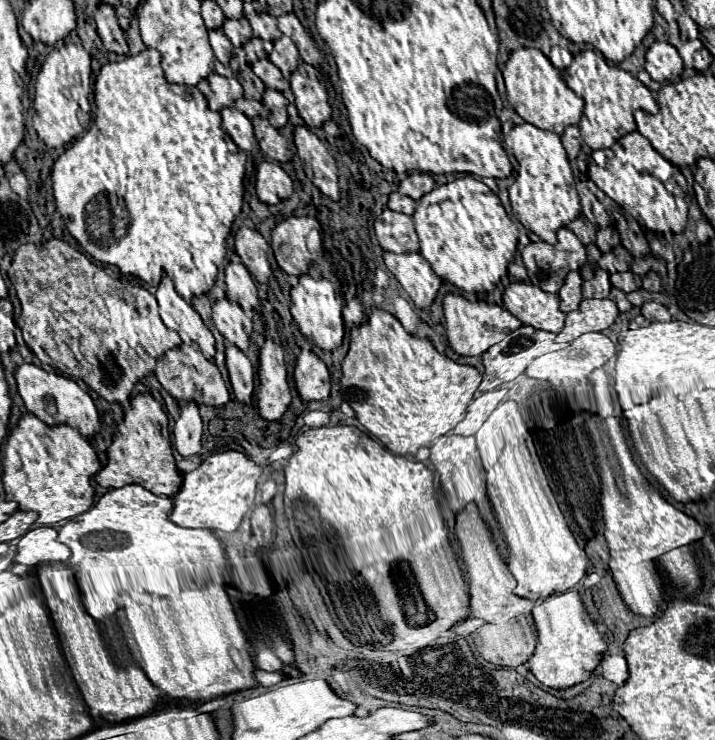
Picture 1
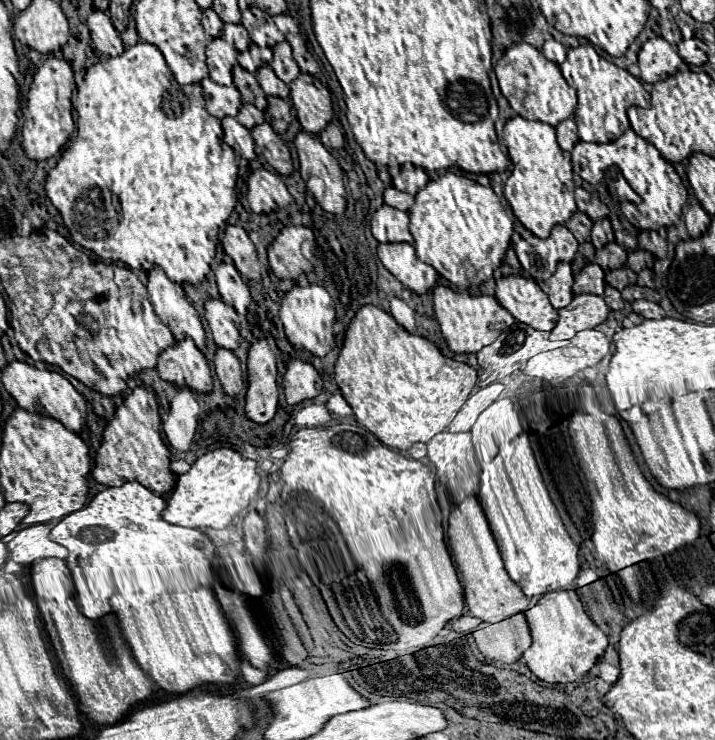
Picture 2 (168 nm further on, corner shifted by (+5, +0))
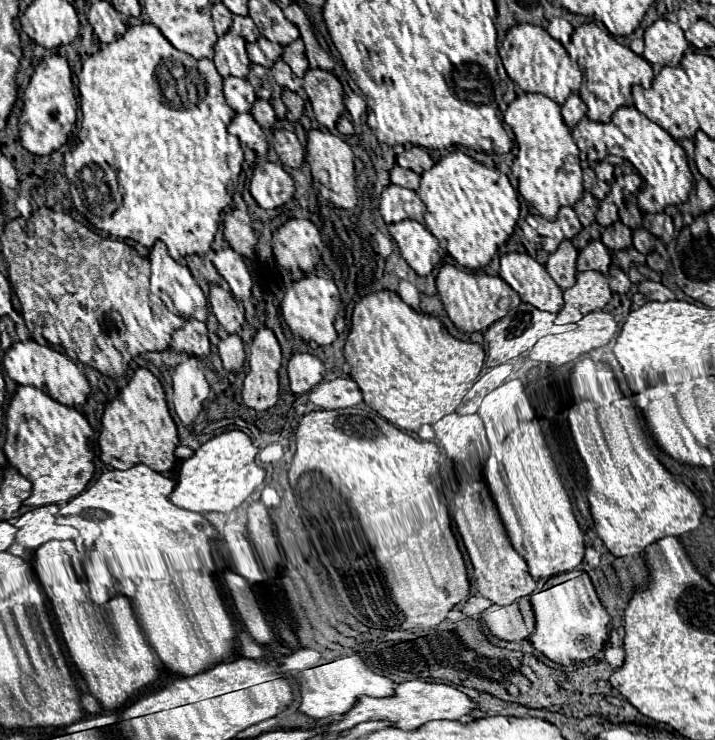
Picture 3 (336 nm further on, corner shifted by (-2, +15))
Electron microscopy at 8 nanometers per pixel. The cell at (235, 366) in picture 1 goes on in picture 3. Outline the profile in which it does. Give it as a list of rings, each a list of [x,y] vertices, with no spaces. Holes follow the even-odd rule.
[[[231,334],[219,342],[219,354],[223,360],[223,368],[227,372],[241,370],[241,366],[245,362],[245,350],[243,350],[243,342],[237,334]]]

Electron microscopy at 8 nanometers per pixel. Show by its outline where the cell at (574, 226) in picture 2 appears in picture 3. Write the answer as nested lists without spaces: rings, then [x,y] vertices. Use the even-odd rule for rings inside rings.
[[[585,192],[583,197],[573,206],[573,210],[583,226],[591,226],[595,222],[597,208],[598,200],[589,192]]]

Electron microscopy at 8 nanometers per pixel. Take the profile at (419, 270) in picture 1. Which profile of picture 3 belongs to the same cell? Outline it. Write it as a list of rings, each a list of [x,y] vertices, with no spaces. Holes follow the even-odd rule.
[[[403,220],[389,226],[391,238],[397,242],[403,260],[419,274],[431,274],[443,260],[445,250],[439,246],[437,238],[419,222]]]

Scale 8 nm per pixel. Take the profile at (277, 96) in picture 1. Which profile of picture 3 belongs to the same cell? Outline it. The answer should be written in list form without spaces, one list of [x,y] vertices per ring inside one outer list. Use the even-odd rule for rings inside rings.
[[[283,90],[283,102],[287,106],[287,120],[291,120],[291,122],[299,120],[303,114],[303,98],[297,92]]]

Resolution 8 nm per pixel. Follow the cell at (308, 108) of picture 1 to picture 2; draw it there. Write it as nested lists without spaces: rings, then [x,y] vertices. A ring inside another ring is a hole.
[[[300,73],[290,85],[290,97],[298,113],[298,121],[308,133],[320,133],[332,119],[332,99],[328,91],[320,91],[308,73]]]

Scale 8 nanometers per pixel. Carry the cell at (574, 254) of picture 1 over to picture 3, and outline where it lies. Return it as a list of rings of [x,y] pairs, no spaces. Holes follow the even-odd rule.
[[[563,208],[563,210],[559,212],[557,220],[553,220],[553,222],[543,220],[541,216],[527,216],[527,222],[529,222],[529,226],[531,226],[541,238],[553,240],[553,244],[543,244],[543,246],[541,246],[541,248],[543,248],[545,252],[549,252],[549,254],[553,254],[563,240],[571,240],[571,238],[577,236],[579,230],[581,230],[581,222],[579,222],[579,218],[575,216],[575,212],[573,212],[571,208]]]

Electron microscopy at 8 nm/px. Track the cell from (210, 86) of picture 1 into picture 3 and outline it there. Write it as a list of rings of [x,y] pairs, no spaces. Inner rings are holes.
[[[227,76],[223,80],[223,94],[227,104],[235,112],[247,112],[251,104],[257,100],[251,84],[245,78],[237,78],[237,76]]]

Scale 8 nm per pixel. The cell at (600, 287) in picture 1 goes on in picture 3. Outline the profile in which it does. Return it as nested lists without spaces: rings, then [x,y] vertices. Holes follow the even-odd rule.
[[[589,242],[587,248],[583,248],[579,252],[579,258],[577,258],[577,270],[579,272],[585,272],[585,270],[595,270],[595,272],[601,272],[601,274],[609,274],[609,264],[611,264],[611,256],[609,256],[609,250],[599,242]]]

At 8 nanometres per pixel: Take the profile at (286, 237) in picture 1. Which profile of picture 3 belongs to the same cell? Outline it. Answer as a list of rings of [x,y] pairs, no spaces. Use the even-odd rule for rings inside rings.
[[[289,220],[273,234],[273,254],[279,266],[303,272],[313,270],[320,260],[319,245],[324,245],[311,220]]]

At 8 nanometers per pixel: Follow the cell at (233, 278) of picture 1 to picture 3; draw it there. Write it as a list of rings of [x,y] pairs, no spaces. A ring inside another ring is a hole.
[[[223,248],[215,254],[213,264],[219,270],[219,274],[229,282],[233,296],[237,300],[243,300],[243,304],[251,302],[253,282],[251,282],[251,276],[243,258],[233,248]]]

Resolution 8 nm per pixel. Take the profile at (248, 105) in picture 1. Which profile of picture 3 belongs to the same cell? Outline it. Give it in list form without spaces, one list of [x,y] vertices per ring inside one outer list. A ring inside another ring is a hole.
[[[261,98],[255,100],[255,104],[253,104],[253,108],[251,108],[251,114],[255,116],[257,124],[259,124],[261,128],[265,128],[265,130],[271,130],[277,122],[277,116],[273,106],[271,106],[267,100],[261,100]]]

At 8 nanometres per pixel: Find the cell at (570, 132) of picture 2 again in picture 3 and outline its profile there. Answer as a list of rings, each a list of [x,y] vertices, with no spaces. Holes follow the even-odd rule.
[[[571,94],[567,98],[567,102],[561,106],[563,112],[563,120],[569,128],[575,128],[577,122],[587,114],[587,106],[583,104],[583,100],[579,98],[579,94]]]

